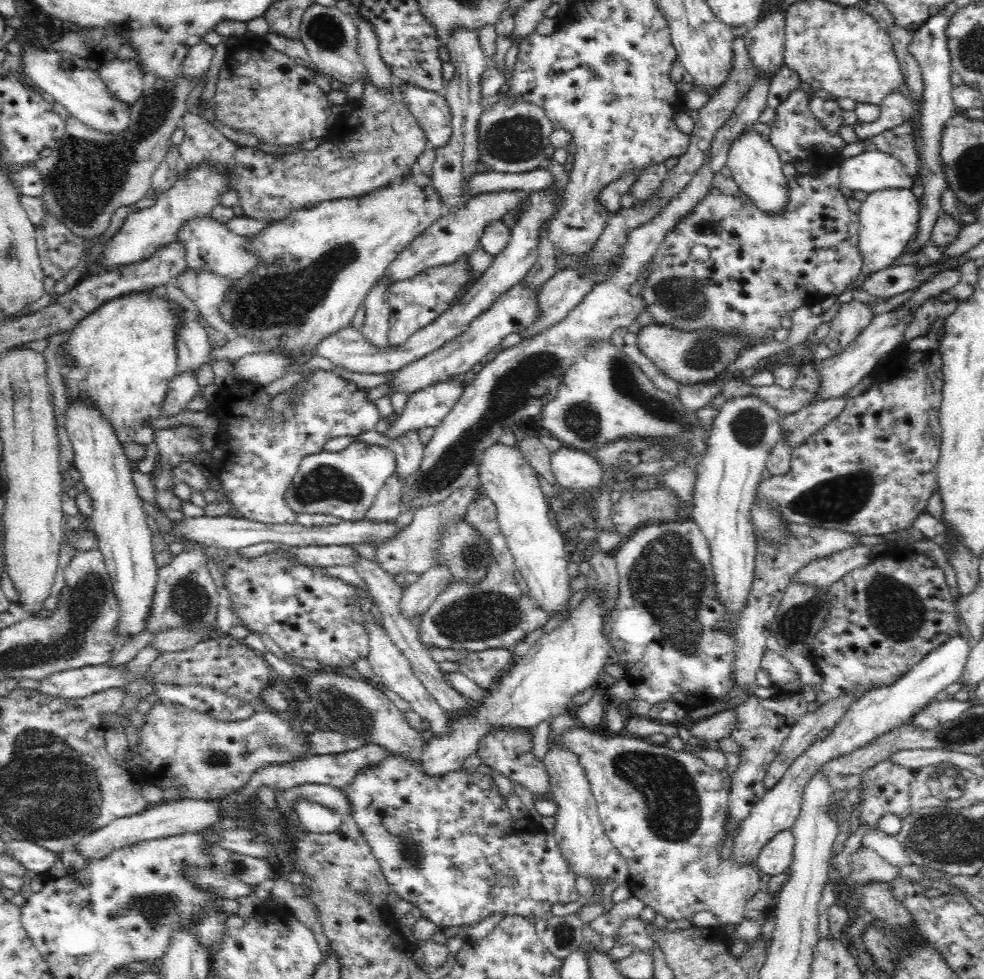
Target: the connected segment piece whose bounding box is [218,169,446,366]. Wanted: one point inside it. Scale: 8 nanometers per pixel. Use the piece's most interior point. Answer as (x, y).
(317, 265)

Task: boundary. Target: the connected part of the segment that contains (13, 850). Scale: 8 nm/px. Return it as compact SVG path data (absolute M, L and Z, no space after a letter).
M11 840L5 844L7 856L14 858L33 873L48 872L59 859L50 850L27 841Z

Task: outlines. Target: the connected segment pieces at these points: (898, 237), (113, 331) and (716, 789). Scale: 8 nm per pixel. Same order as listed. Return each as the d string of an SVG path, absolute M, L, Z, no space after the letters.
M891 188L870 193L857 213L859 218L859 251L863 260L860 274L855 278L862 282L870 274L892 265L898 256L908 249L916 234L919 221L919 193L909 188Z
M161 289L138 291L107 300L100 308L85 316L70 332L63 349L68 352L73 364L63 369L67 403L87 402L93 404L112 423L114 433L122 444L153 442L153 430L149 419L162 416L162 404L166 400L168 384L178 374L177 325L180 309L174 301L166 299Z
M586 727L566 728L557 736L563 748L573 752L581 762L595 798L604 832L614 849L628 866L632 896L651 906L666 919L691 920L691 916L708 910L722 925L740 924L744 907L762 888L761 874L753 864L737 864L732 856L722 861L724 824L728 818L729 791L724 789L721 772L704 760L686 752L660 746L648 739L591 731Z

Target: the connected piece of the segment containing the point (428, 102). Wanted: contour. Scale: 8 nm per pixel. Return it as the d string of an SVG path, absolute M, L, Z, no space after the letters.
M400 82L402 99L410 114L418 121L427 142L434 149L444 148L452 137L452 115L443 93Z

